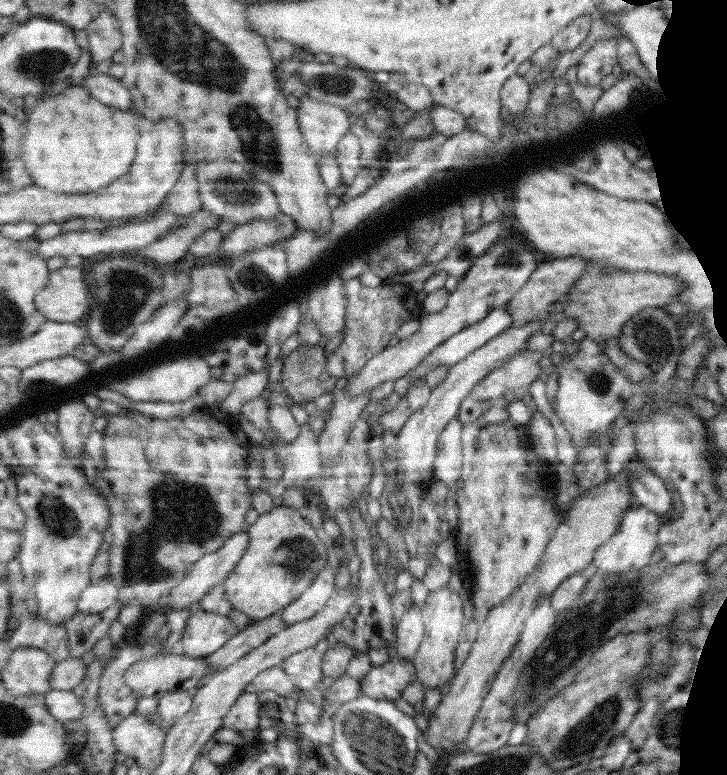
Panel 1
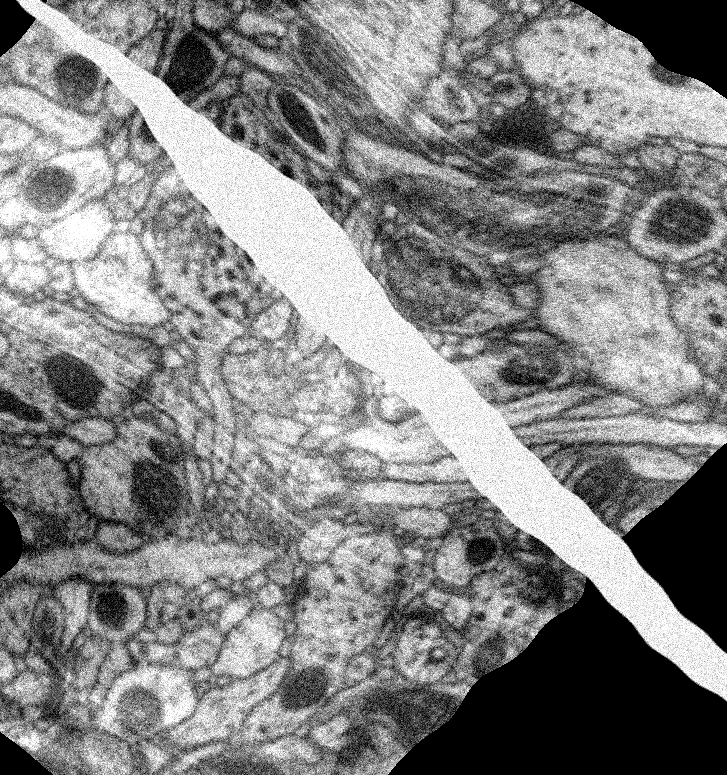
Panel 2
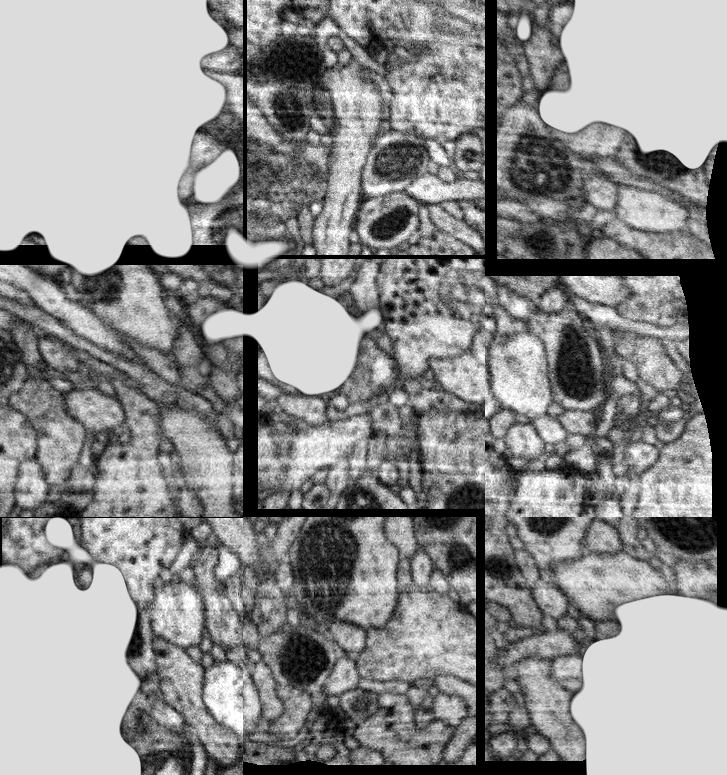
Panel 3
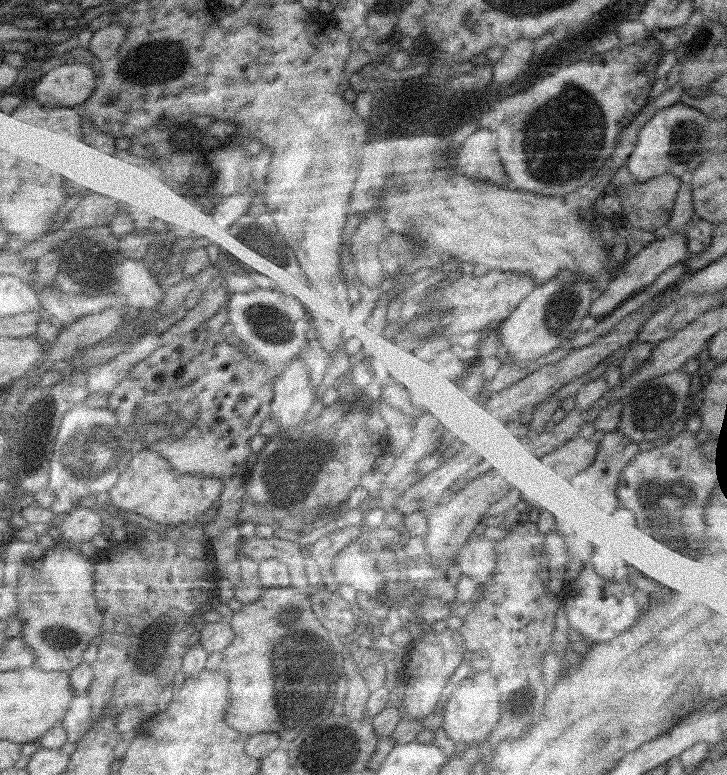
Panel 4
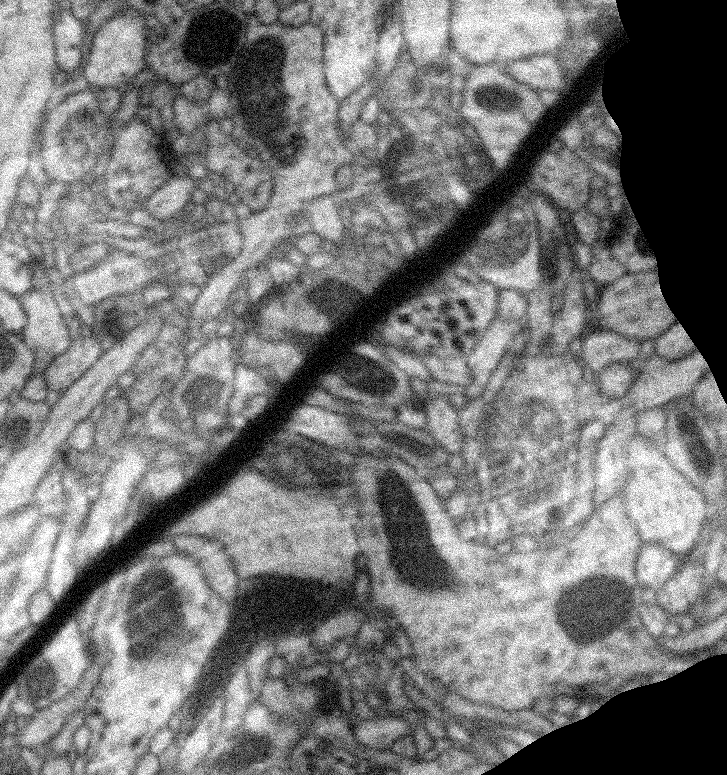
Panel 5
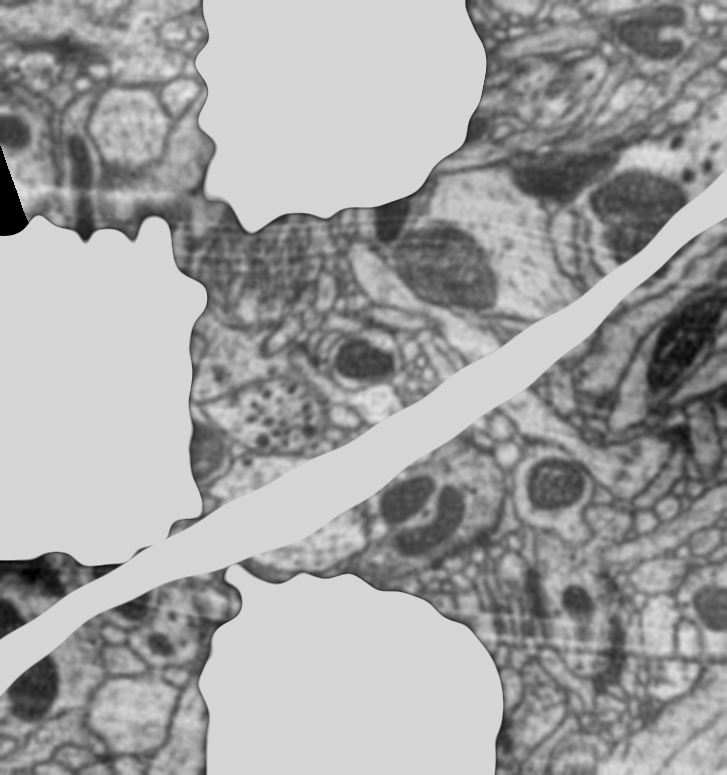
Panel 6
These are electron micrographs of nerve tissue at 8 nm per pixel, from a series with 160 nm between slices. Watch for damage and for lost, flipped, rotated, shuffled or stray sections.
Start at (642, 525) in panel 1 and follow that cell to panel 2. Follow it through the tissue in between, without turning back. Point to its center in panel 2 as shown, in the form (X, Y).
(420, 637)

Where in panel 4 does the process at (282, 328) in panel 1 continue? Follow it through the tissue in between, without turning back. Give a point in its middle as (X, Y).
(292, 401)

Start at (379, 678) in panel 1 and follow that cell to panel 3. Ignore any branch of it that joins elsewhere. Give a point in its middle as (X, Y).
(226, 630)

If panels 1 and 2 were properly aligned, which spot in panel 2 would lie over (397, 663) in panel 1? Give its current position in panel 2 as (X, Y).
(200, 643)

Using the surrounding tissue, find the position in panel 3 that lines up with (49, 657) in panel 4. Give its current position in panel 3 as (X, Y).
(556, 536)

